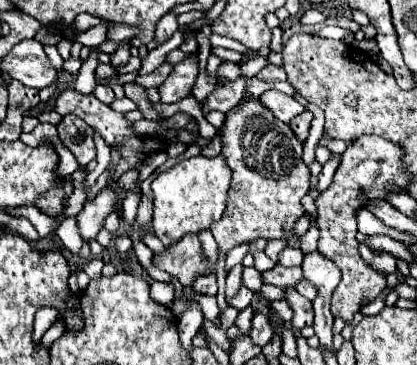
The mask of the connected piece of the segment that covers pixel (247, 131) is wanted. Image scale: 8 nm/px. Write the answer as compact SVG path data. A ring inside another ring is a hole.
M249 97L245 103L239 103L235 109L231 109L225 115L225 123L219 131L221 135L221 153L225 155L225 161L229 163L231 173L231 187L227 195L227 211L223 213L221 221L213 223L211 233L215 235L215 241L223 253L233 249L235 245L253 241L257 237L263 239L275 239L289 233L291 225L305 213L301 205L301 197L309 193L309 169L303 163L303 143L293 135L291 127L277 117L257 99Z

